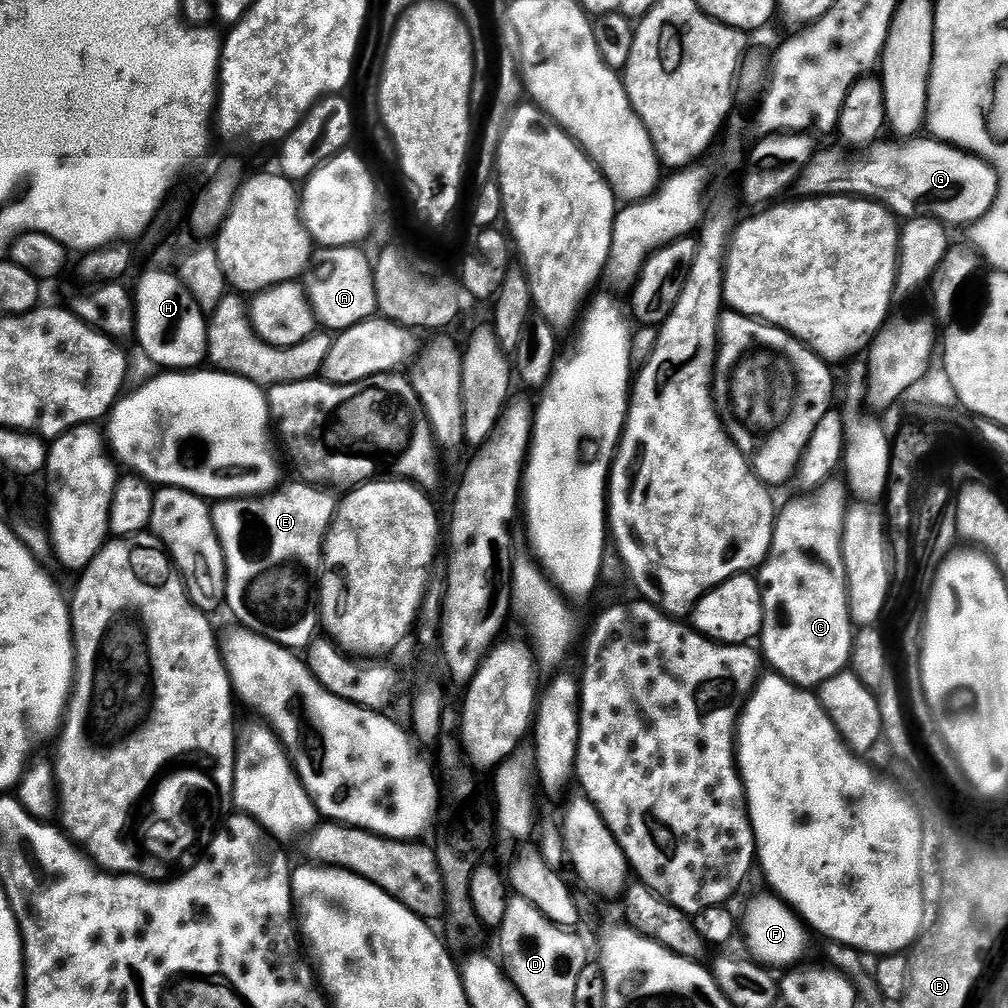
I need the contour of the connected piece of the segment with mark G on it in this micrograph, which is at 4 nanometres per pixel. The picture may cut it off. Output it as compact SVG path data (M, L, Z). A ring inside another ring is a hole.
M904 138L897 142L895 139L881 139L879 142L873 142L863 150L839 152L836 148L828 148L817 151L816 155L804 168L800 174L799 180L796 181L795 191L800 191L799 195L804 198L815 198L818 196L859 196L865 200L875 200L877 204L883 204L889 212L900 218L915 218L918 216L931 216L932 219L940 221L945 226L953 226L952 224L970 224L983 219L985 213L992 209L992 204L996 200L996 195L1000 189L1000 177L997 176L995 168L991 164L987 164L985 160L978 156L972 155L970 152L964 151L962 148L956 148L953 144L946 144L942 140L935 138L927 138L928 140L920 140L921 138Z

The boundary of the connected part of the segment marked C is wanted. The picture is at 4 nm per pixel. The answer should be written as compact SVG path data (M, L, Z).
M829 478L818 488L792 500L779 509L772 549L758 569L764 630L762 656L772 663L771 671L805 690L815 689L834 674L845 671L852 659L854 625L848 609L847 576L843 564L843 530L850 496L845 485Z

